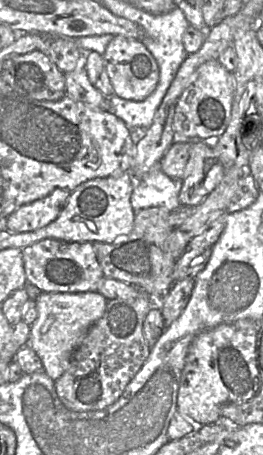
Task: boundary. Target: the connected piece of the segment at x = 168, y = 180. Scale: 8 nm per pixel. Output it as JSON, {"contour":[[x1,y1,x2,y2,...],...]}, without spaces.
{"contour":[[157,163,135,181,130,197,131,206,135,212,149,207,177,209,181,206,178,198,181,187,182,180,167,176]]}

